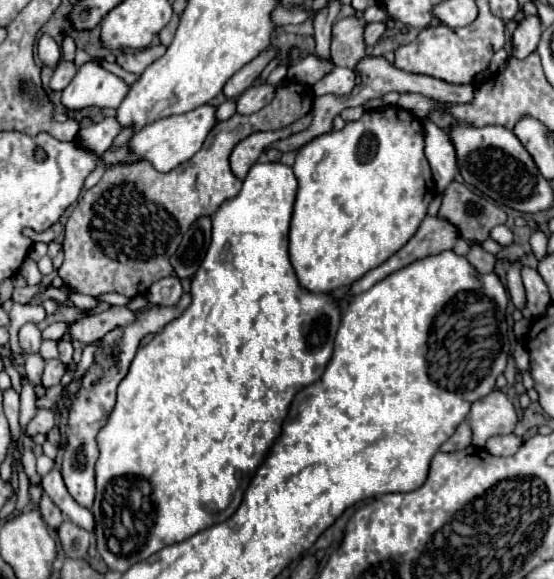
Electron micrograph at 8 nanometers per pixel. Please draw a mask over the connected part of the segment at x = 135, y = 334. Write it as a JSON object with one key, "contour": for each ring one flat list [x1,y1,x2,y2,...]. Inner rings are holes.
{"contour":[[187,295,173,307,157,307,149,305,141,311,135,311,135,321,127,327,115,327,109,333,105,333,95,349,95,361,91,369,83,375,81,387,75,393,75,399,69,405,69,419,67,419,67,431,65,431,65,441,67,447,63,451,63,461,61,461,61,475,65,479,67,491,71,497,91,509,93,499,95,499,95,461,99,457,99,447,97,447,97,433,99,429,107,423,109,413,115,407,115,391,117,385,125,379,129,365,137,353,137,347,145,335,159,333,171,319,177,319,183,313,183,307,189,305]]}

